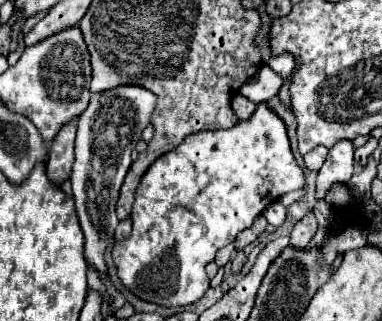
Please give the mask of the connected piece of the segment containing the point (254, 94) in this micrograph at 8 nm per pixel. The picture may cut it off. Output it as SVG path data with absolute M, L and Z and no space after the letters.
M262 66L256 72L256 78L248 78L248 82L244 82L240 92L246 98L250 98L254 104L258 104L258 102L264 102L276 96L280 86L282 86L282 76L274 72L270 66Z

